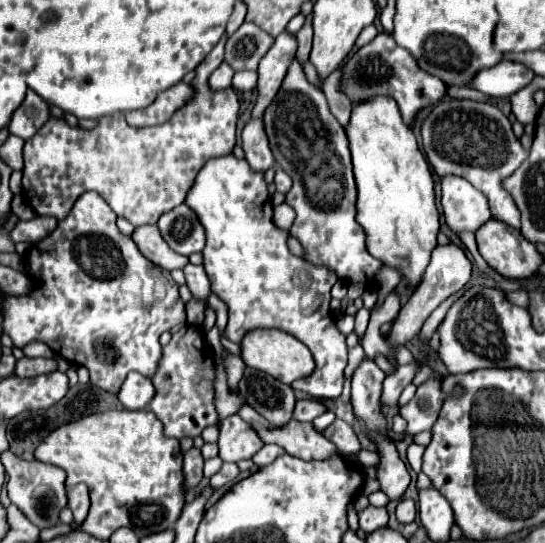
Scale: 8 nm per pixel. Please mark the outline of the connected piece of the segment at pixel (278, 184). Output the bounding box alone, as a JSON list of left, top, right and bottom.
[273,167,291,193]

